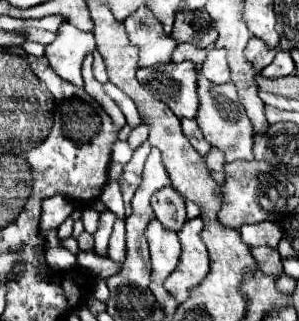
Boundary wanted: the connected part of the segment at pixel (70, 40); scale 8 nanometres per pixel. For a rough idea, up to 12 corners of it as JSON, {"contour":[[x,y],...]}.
{"contour":[[64,23],[46,47],[50,67],[82,87],[82,59],[96,49],[92,33]]}

